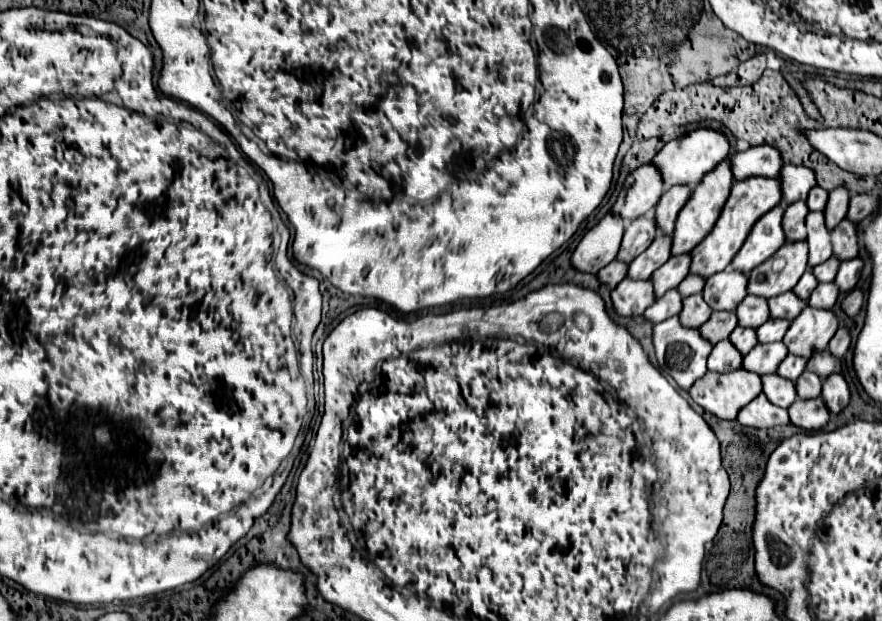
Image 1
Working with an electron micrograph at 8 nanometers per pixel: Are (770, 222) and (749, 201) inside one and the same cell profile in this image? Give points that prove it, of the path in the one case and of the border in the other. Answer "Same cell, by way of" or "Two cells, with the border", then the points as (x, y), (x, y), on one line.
Two cells, with the border (733, 262), (737, 253), (745, 244), (746, 238), (749, 237), (750, 230), (757, 224), (758, 218), (763, 217), (765, 213), (782, 204)

